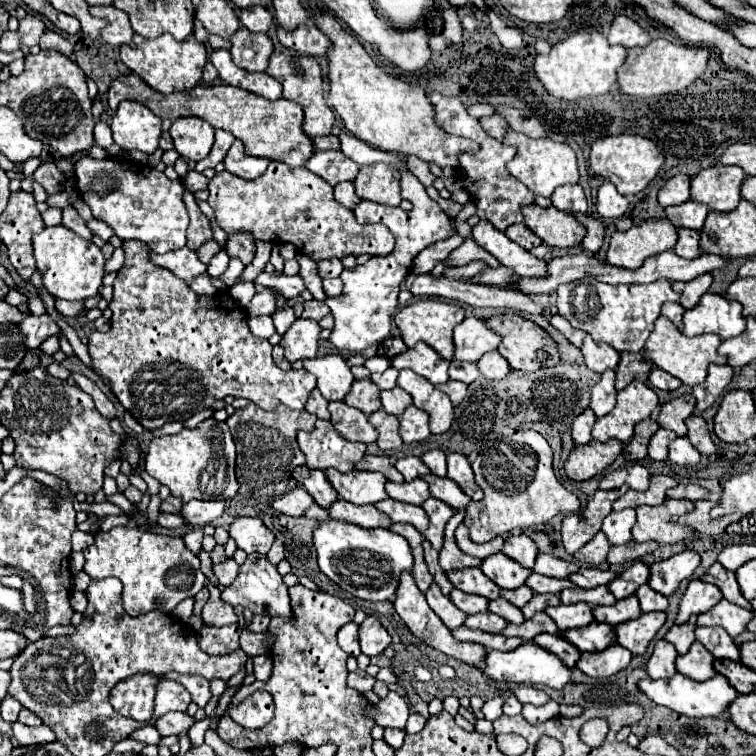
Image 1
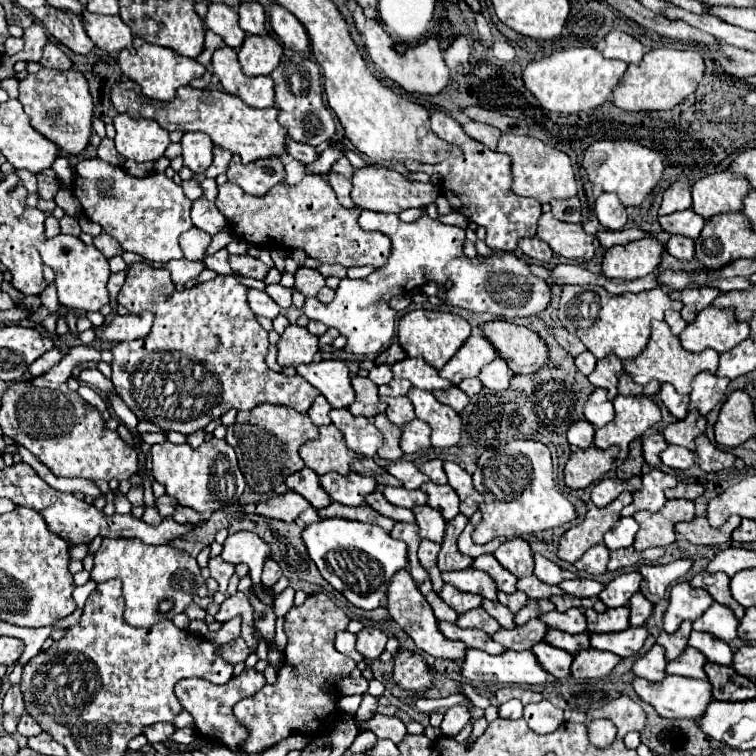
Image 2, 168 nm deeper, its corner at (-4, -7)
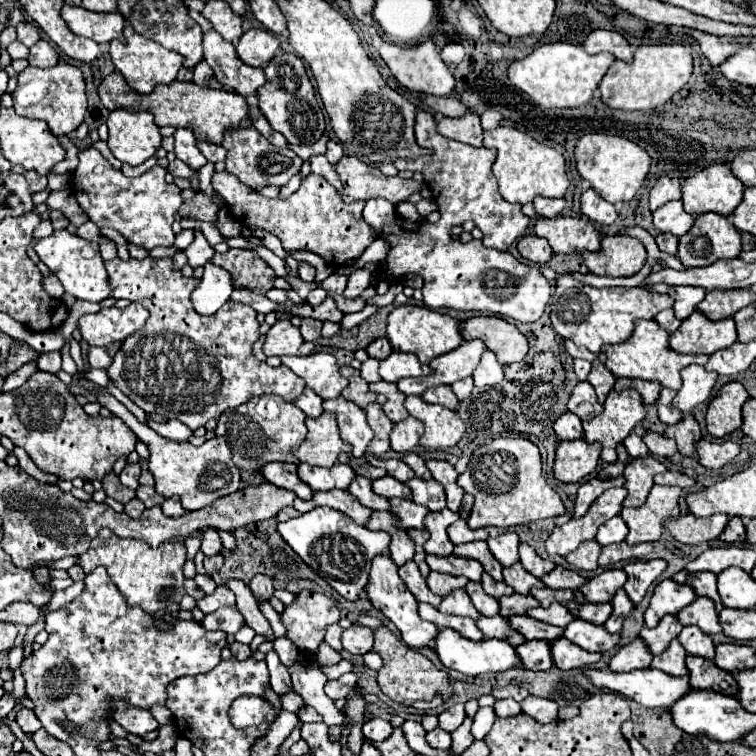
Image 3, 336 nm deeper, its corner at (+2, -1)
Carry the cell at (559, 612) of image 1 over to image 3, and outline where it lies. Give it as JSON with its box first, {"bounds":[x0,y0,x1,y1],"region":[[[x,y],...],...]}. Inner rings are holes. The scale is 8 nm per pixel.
{"bounds":[526,603,576,627],"region":[[[552,603],[550,607],[536,607],[526,611],[528,617],[534,617],[538,621],[550,623],[550,625],[558,625],[558,627],[566,627],[568,623],[572,623],[576,617],[562,605],[562,603]]]}

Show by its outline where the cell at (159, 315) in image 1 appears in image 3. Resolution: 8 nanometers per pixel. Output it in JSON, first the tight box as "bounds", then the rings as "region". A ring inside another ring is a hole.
{"bounds":[106,257,306,431],"region":[[[146,257],[142,261],[130,259],[130,261],[106,261],[106,271],[112,287],[114,297],[124,297],[128,301],[140,303],[150,311],[148,323],[140,333],[128,335],[122,341],[122,347],[116,351],[110,367],[108,377],[114,381],[114,385],[130,397],[142,411],[146,413],[158,413],[166,419],[178,419],[192,431],[204,425],[212,417],[220,417],[226,409],[234,409],[246,401],[250,401],[256,395],[274,393],[280,395],[284,401],[294,401],[304,391],[306,383],[298,379],[288,367],[270,367],[266,363],[260,363],[254,353],[252,345],[260,337],[256,311],[250,305],[234,303],[228,299],[214,315],[204,317],[196,313],[192,307],[192,291],[200,285],[200,279],[196,277],[182,277],[172,269],[172,259],[152,259]]]}

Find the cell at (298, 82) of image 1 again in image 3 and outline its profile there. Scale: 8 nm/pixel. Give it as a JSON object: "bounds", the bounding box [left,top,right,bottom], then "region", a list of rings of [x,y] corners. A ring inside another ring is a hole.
{"bounds":[258,51,324,145],"region":[[[278,51],[274,59],[264,67],[266,83],[258,91],[260,99],[260,111],[268,119],[274,131],[280,131],[290,145],[310,145],[316,143],[324,133],[324,111],[320,109],[314,87],[310,83],[310,77],[306,73],[306,67],[300,57],[294,53]]]}

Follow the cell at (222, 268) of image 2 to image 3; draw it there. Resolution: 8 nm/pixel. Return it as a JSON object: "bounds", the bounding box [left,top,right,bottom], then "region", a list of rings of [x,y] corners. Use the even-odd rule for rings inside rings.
{"bounds":[192,261,232,315],"region":[[[208,261],[204,265],[202,285],[192,293],[194,307],[198,307],[198,313],[202,315],[212,315],[226,303],[232,289],[232,275],[224,267],[218,267],[212,261]]]}

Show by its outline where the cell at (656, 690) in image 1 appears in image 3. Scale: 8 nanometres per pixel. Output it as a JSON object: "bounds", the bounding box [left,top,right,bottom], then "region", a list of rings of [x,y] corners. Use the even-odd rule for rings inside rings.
{"bounds":[586,669,690,709],"region":[[[588,669],[586,675],[592,679],[594,685],[598,687],[606,687],[614,693],[622,693],[628,699],[634,699],[636,703],[656,709],[656,707],[672,707],[672,703],[676,703],[678,699],[682,699],[682,695],[686,695],[686,691],[690,691],[690,677],[674,677],[674,675],[666,675],[664,671],[658,669],[640,669],[640,671],[630,671],[630,673],[614,673],[610,669],[598,671],[598,669]]]}

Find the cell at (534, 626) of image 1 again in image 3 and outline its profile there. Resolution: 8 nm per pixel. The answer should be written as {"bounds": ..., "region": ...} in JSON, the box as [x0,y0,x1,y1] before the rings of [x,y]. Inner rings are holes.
{"bounds":[476,615,526,647],"region":[[[496,615],[496,617],[480,617],[476,621],[478,629],[484,633],[486,639],[502,639],[502,641],[508,641],[510,645],[518,647],[526,641],[524,635],[520,635],[518,631],[514,631],[510,627],[510,621],[502,615]]]}

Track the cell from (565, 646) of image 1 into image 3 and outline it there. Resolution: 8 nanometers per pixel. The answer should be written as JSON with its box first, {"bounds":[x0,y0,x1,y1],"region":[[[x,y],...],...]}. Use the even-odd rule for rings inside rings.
{"bounds":[516,641,554,671],"region":[[[526,641],[520,647],[516,647],[516,653],[524,667],[532,671],[546,671],[554,665],[552,647],[548,641]]]}

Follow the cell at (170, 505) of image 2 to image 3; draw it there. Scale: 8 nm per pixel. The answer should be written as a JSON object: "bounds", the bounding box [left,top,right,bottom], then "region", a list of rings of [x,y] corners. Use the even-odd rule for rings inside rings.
{"bounds":[136,487,164,507],"region":[[[138,487],[136,489],[136,497],[146,505],[146,507],[154,507],[154,505],[162,505],[164,497],[158,495],[158,491],[154,487]]]}

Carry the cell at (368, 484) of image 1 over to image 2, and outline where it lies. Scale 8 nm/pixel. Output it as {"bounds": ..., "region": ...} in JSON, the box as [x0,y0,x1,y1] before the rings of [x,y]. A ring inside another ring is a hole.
{"bounds":[320,473,376,505],"region":[[[326,473],[320,477],[322,489],[338,503],[342,505],[362,505],[364,497],[376,489],[376,481],[372,477],[362,477],[358,473],[348,473],[348,475],[336,475],[336,473]]]}

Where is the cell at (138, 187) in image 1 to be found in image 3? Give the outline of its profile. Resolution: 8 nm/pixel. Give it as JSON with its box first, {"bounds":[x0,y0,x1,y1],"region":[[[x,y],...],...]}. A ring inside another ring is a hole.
{"bounds":[72,147,184,251],"region":[[[94,147],[80,151],[78,159],[80,163],[72,175],[72,191],[90,221],[94,221],[98,227],[116,229],[128,243],[144,247],[146,251],[152,251],[158,245],[174,245],[176,235],[172,231],[172,223],[176,221],[176,213],[184,201],[182,191],[174,183],[166,183],[166,169],[154,165],[140,177],[126,177]]]}

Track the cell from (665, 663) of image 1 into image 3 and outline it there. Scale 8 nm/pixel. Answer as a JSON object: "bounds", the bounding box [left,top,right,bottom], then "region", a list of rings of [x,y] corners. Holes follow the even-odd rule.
{"bounds":[610,637,652,673],"region":[[[638,637],[632,643],[620,647],[620,651],[610,659],[610,669],[624,673],[624,671],[634,671],[634,669],[646,669],[652,663],[652,653],[646,647],[646,643]]]}

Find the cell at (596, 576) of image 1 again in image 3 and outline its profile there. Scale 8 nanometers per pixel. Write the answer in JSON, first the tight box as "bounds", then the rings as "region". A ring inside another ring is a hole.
{"bounds":[542,567,586,589],"region":[[[556,567],[552,573],[546,573],[542,577],[542,581],[550,587],[550,589],[580,589],[586,579],[580,577],[576,571],[572,569],[564,569],[564,567]]]}

